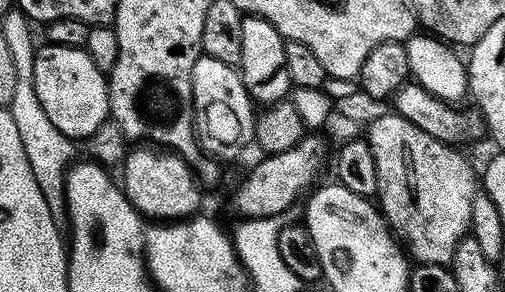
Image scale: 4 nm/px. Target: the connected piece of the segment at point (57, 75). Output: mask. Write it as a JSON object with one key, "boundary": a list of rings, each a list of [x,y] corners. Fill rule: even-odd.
{"boundary":[[[46,45],[34,57],[34,84],[36,97],[40,97],[40,105],[44,105],[44,113],[52,120],[52,125],[60,129],[68,138],[75,141],[84,141],[108,118],[110,113],[110,89],[107,76],[96,65],[92,65],[92,57],[80,47],[55,47]]]}

